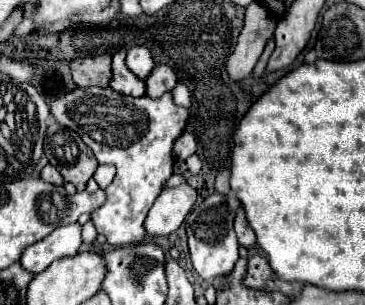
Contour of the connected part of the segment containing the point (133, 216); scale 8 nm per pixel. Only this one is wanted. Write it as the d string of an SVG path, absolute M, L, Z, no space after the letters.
M77 88L69 96L55 98L51 104L53 118L75 130L81 140L93 150L99 164L113 164L117 168L115 180L105 190L107 202L91 214L97 232L107 236L107 244L125 246L145 238L143 222L149 208L161 192L163 182L171 176L173 142L183 134L189 112L177 108L171 94L157 100L147 96L131 98L109 88Z

